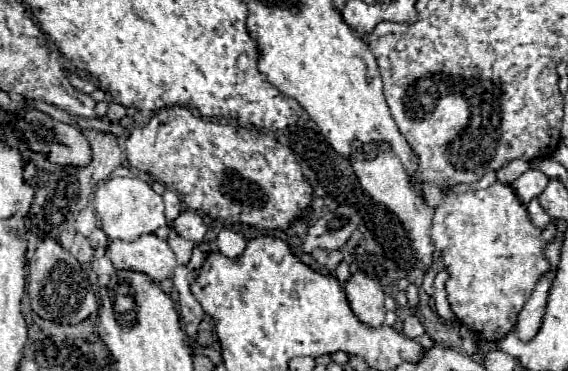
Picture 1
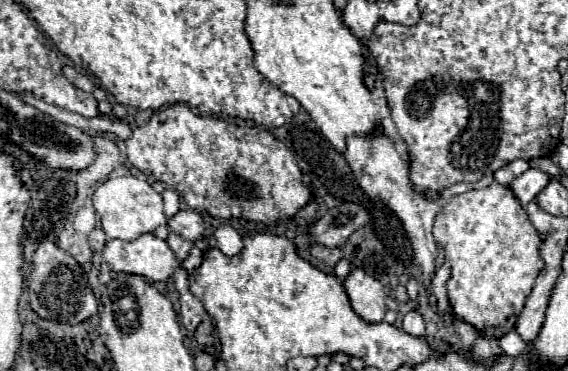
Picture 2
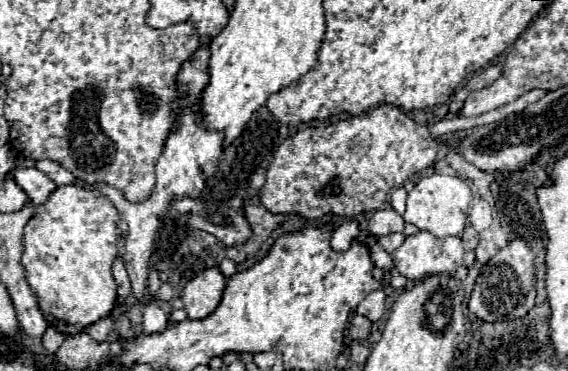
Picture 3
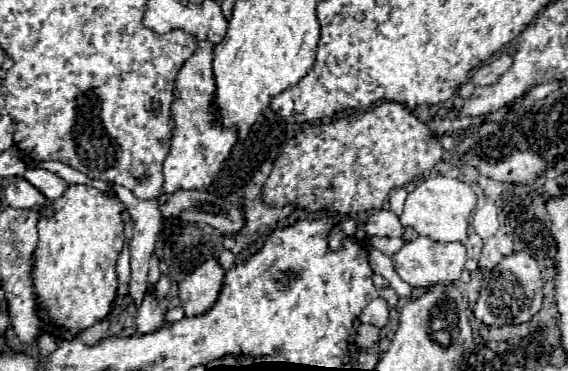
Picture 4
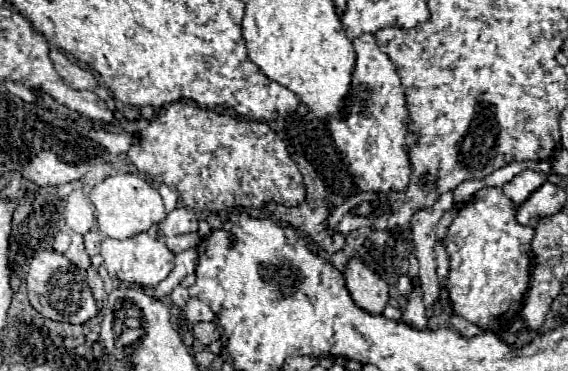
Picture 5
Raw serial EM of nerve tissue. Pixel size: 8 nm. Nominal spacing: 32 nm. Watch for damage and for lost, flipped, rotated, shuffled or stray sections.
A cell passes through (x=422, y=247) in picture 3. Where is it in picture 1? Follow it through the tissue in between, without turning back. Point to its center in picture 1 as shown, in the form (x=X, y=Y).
(x=150, y=254)

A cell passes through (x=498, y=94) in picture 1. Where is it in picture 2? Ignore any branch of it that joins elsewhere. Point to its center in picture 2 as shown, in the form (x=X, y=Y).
(x=477, y=84)

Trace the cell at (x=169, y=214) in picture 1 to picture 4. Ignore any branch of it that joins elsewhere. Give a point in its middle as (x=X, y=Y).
(x=396, y=200)

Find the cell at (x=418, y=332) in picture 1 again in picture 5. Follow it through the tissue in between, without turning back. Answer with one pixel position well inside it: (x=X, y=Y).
(x=416, y=314)

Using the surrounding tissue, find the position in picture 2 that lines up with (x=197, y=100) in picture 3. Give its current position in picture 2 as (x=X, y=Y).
(x=368, y=101)

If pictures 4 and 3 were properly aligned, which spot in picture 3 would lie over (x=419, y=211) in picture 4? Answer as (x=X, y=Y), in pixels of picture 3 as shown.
(x=420, y=207)

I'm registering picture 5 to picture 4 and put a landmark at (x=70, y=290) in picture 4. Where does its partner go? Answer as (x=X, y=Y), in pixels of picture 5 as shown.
(x=492, y=289)

